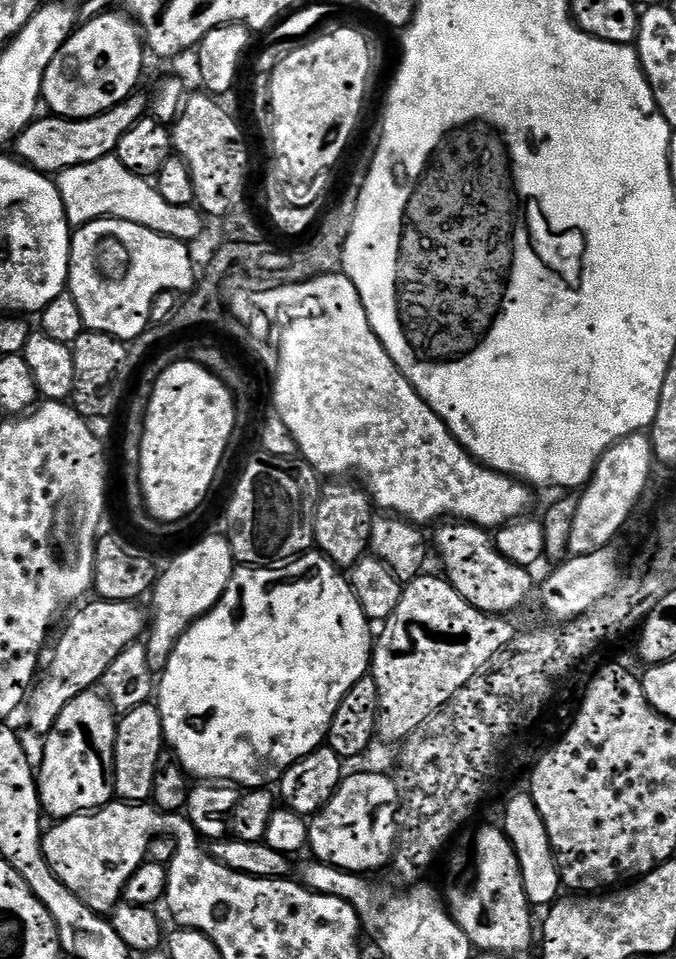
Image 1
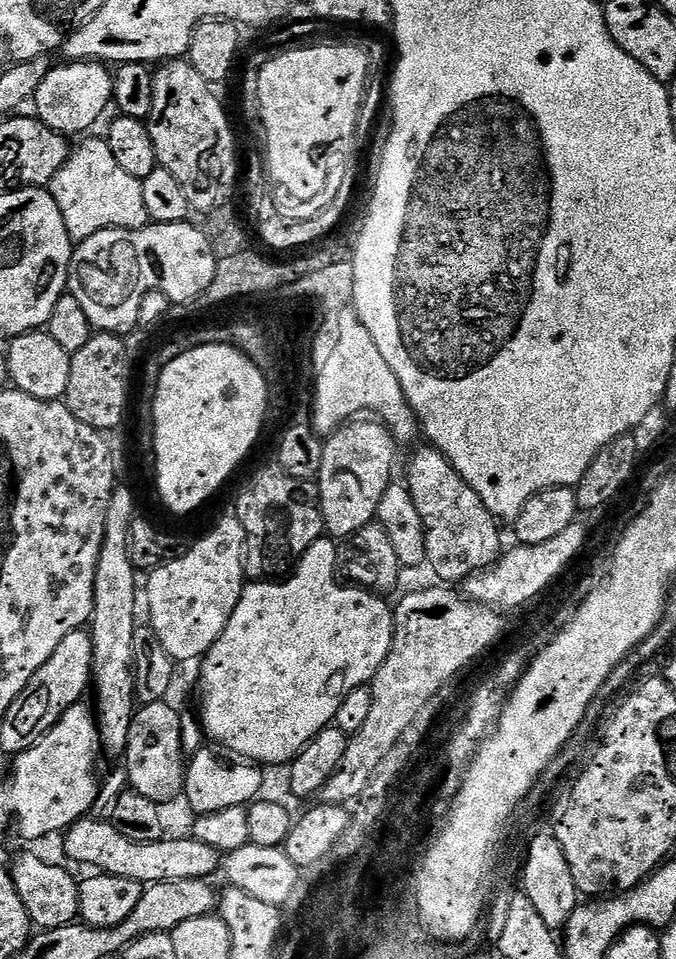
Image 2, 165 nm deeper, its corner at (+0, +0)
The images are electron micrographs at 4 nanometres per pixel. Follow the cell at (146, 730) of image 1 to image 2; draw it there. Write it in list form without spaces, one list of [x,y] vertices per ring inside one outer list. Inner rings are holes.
[[[164,700],[140,704],[132,713],[130,738],[122,757],[124,772],[128,775],[127,787],[161,806],[167,806],[171,800],[179,801],[184,791],[186,757],[182,750],[180,718],[181,713],[175,712]]]

